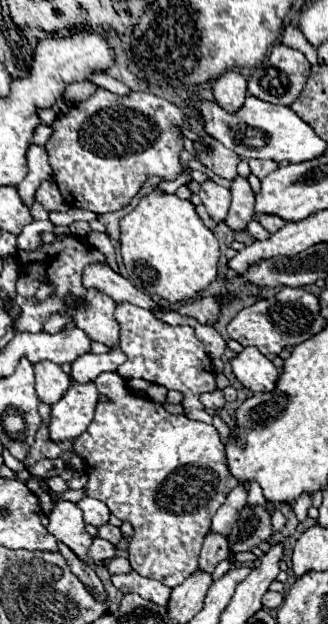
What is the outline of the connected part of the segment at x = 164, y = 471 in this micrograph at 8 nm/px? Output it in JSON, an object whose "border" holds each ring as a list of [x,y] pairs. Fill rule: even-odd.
{"border":[[[116,372],[100,374],[94,384],[106,400],[98,402],[96,416],[86,434],[80,434],[74,440],[74,452],[84,460],[88,472],[88,496],[102,500],[114,516],[128,520],[134,526],[134,538],[128,546],[132,570],[140,576],[154,578],[176,588],[198,570],[200,546],[204,536],[210,532],[210,520],[216,514],[216,508],[224,504],[228,492],[238,484],[238,480],[228,472],[220,434],[212,424],[194,422],[182,414],[168,414],[162,404],[132,396],[126,390],[126,380]]]}

